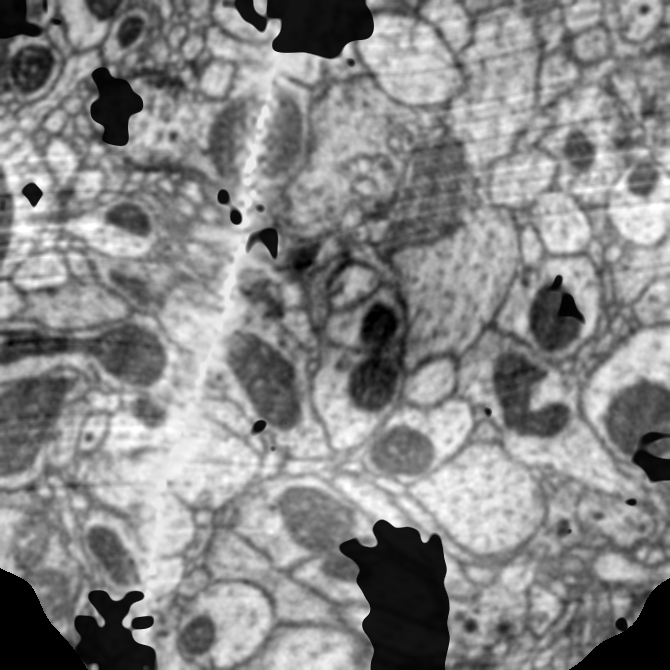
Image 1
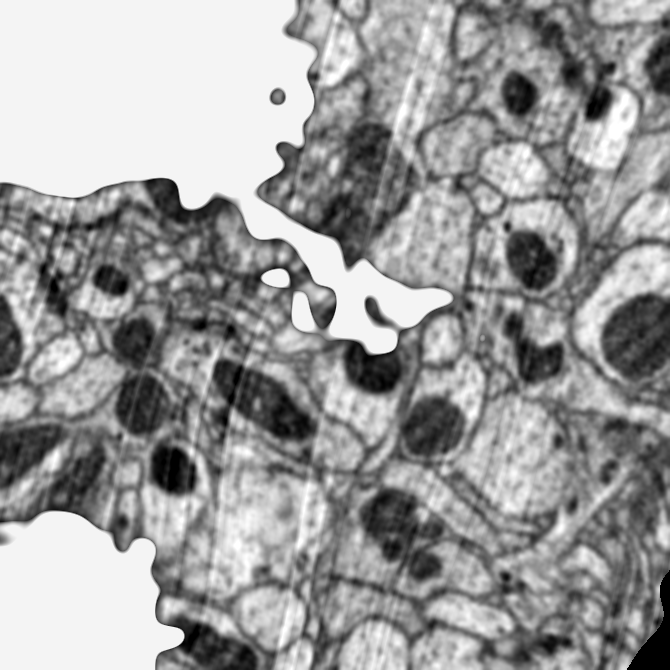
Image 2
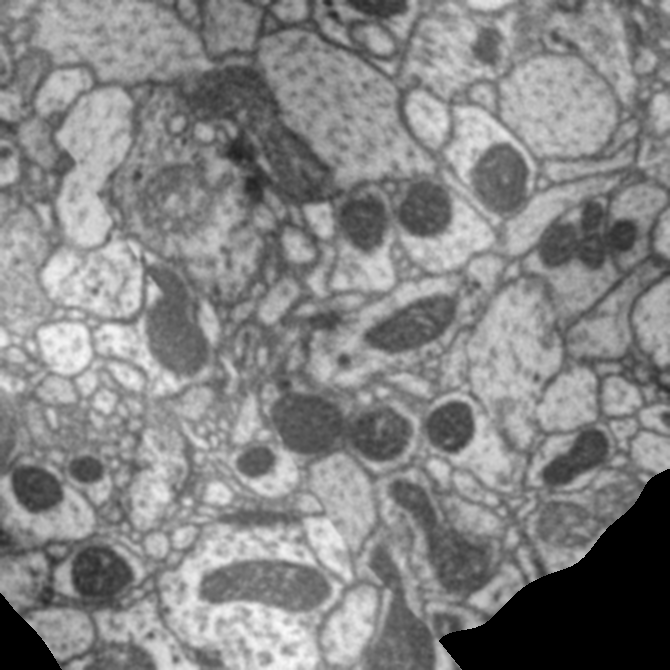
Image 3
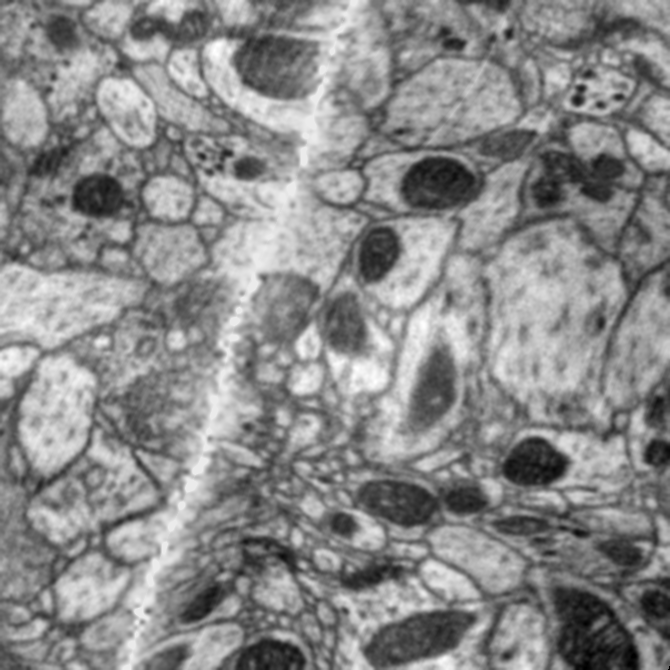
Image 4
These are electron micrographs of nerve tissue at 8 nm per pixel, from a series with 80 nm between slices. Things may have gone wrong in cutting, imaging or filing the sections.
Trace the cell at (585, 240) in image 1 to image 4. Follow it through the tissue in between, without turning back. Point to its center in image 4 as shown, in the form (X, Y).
(167, 198)

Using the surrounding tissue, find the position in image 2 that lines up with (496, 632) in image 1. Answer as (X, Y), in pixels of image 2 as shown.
(563, 602)

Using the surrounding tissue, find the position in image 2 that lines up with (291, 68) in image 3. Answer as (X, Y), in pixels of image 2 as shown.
(425, 214)

